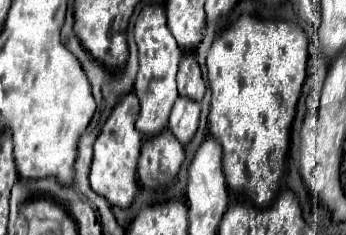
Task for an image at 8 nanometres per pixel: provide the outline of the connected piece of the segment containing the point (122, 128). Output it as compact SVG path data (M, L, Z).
M128 93L120 99L120 103L112 109L108 121L104 123L96 143L94 143L94 159L92 159L92 171L90 171L90 185L92 189L102 195L112 207L126 209L134 203L136 189L138 189L138 177L136 177L136 163L140 157L140 149L144 143L144 137L136 131L134 123L138 117L138 99L134 93Z

